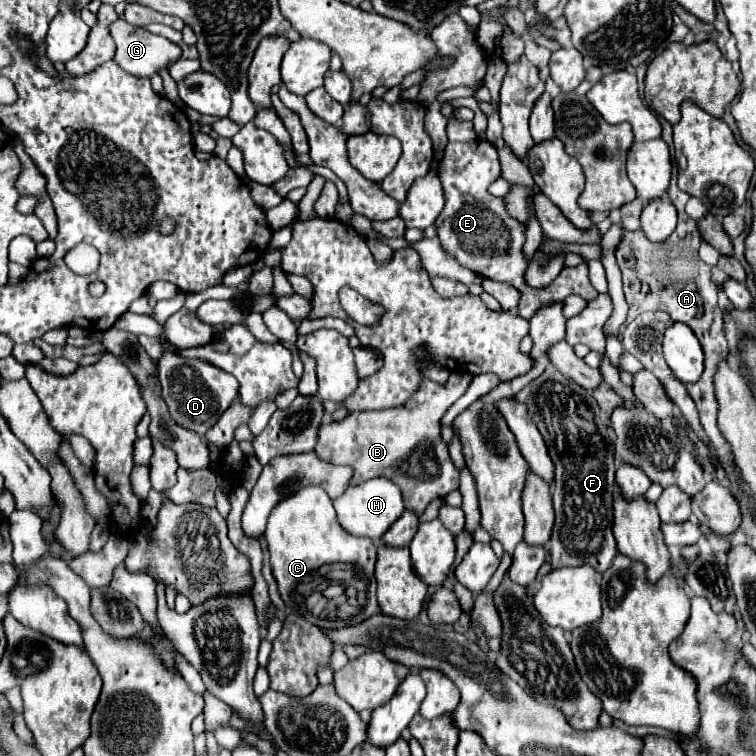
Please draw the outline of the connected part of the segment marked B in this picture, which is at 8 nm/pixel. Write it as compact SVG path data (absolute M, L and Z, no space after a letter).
M452 372L446 386L432 380L422 382L418 394L414 394L406 406L352 412L340 422L322 424L314 452L326 462L352 466L354 476L350 484L360 484L374 476L386 476L400 486L406 510L422 514L432 500L446 498L448 492L458 490L460 476L450 460L448 444L440 436L440 418L468 390L470 382L472 374Z

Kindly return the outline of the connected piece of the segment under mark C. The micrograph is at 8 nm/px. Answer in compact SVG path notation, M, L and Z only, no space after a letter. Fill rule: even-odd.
M306 486L298 494L282 500L272 510L264 536L270 550L272 574L288 612L298 614L324 630L356 626L378 612L374 578L376 546L370 538L352 536L338 524L332 500L320 486ZM336 562L354 568L354 584L348 586L338 582L338 576L332 576L332 570L324 568L326 564ZM364 588L366 592L352 592Z

